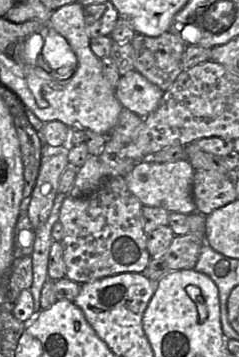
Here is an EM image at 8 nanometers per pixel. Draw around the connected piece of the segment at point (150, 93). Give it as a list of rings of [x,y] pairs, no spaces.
[[[136,70],[120,77],[115,93],[123,108],[142,118],[158,108],[164,95],[164,91]]]

